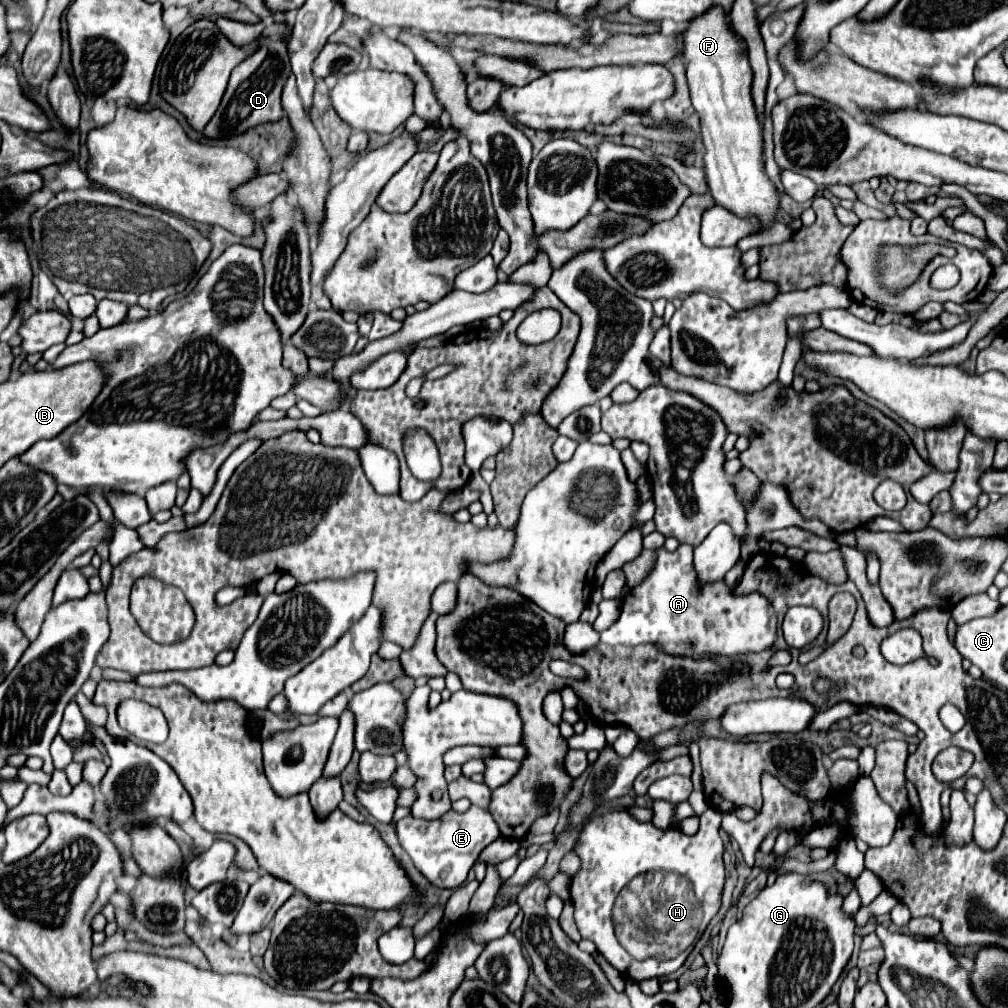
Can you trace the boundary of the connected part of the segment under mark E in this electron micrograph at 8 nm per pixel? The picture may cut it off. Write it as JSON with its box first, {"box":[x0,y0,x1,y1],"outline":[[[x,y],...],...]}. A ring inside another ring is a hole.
{"box":[397,806,501,888],"outline":[[[471,806],[467,812],[459,813],[449,810],[437,820],[423,820],[423,818],[401,818],[397,822],[397,836],[403,850],[411,856],[415,868],[437,888],[459,888],[469,874],[479,852],[495,842],[501,832],[493,820],[493,816],[479,808]]]}

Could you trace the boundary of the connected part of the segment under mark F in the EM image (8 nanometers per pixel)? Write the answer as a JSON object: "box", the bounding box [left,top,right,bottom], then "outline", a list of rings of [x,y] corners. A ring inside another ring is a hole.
{"box":[681,8,779,230],"outline":[[[711,8],[707,14],[697,16],[695,20],[687,22],[681,32],[681,54],[687,58],[687,80],[691,90],[693,108],[701,118],[701,134],[705,144],[705,168],[707,168],[707,182],[709,190],[719,206],[731,208],[737,216],[757,216],[763,226],[761,230],[769,228],[775,222],[775,212],[779,206],[779,194],[773,186],[773,182],[765,174],[763,164],[763,130],[757,120],[757,112],[751,98],[751,80],[753,70],[749,66],[747,54],[745,54],[745,40],[743,36],[735,34],[731,30],[731,24],[727,22],[727,16],[721,8]]]}

